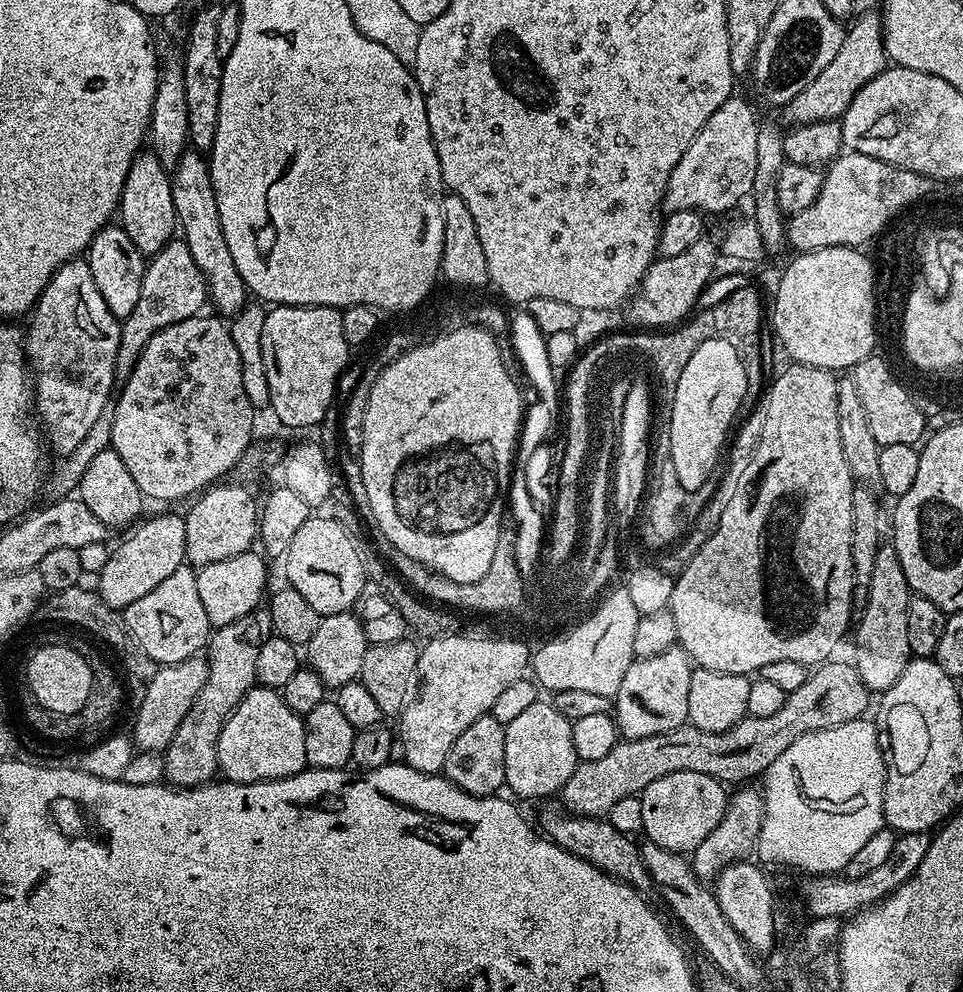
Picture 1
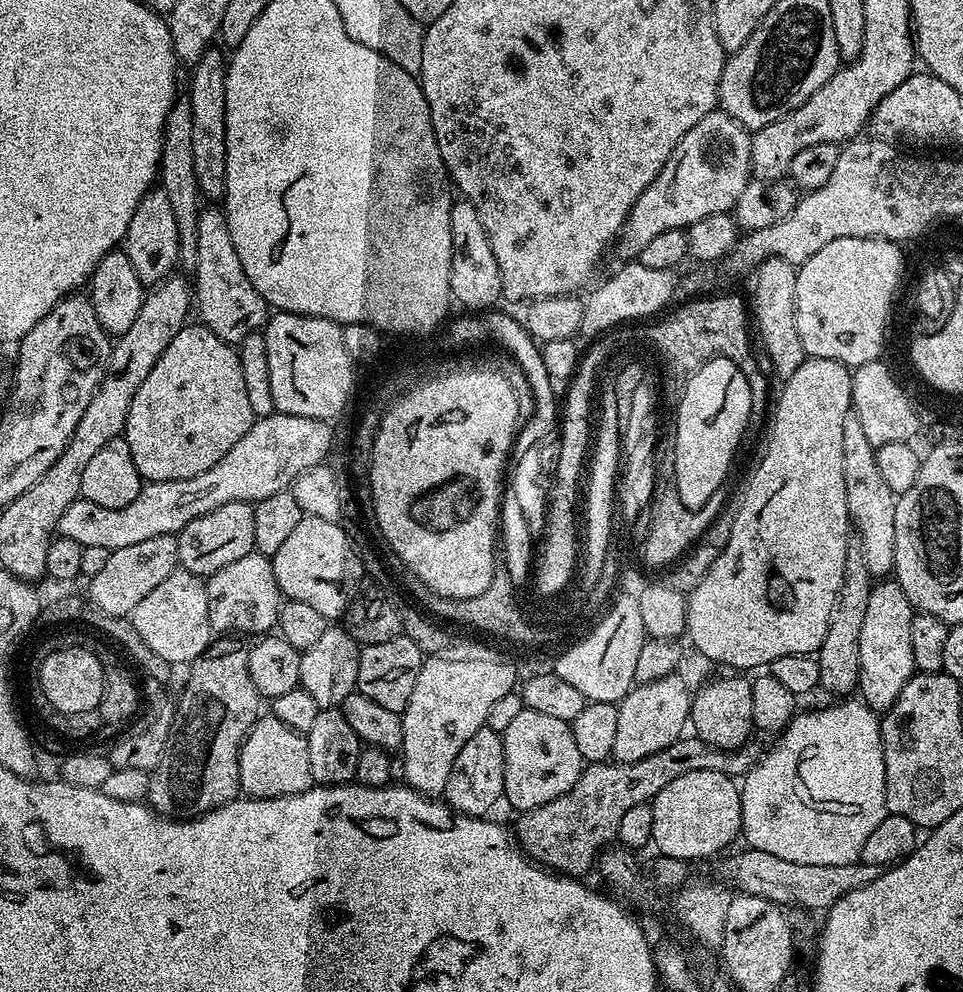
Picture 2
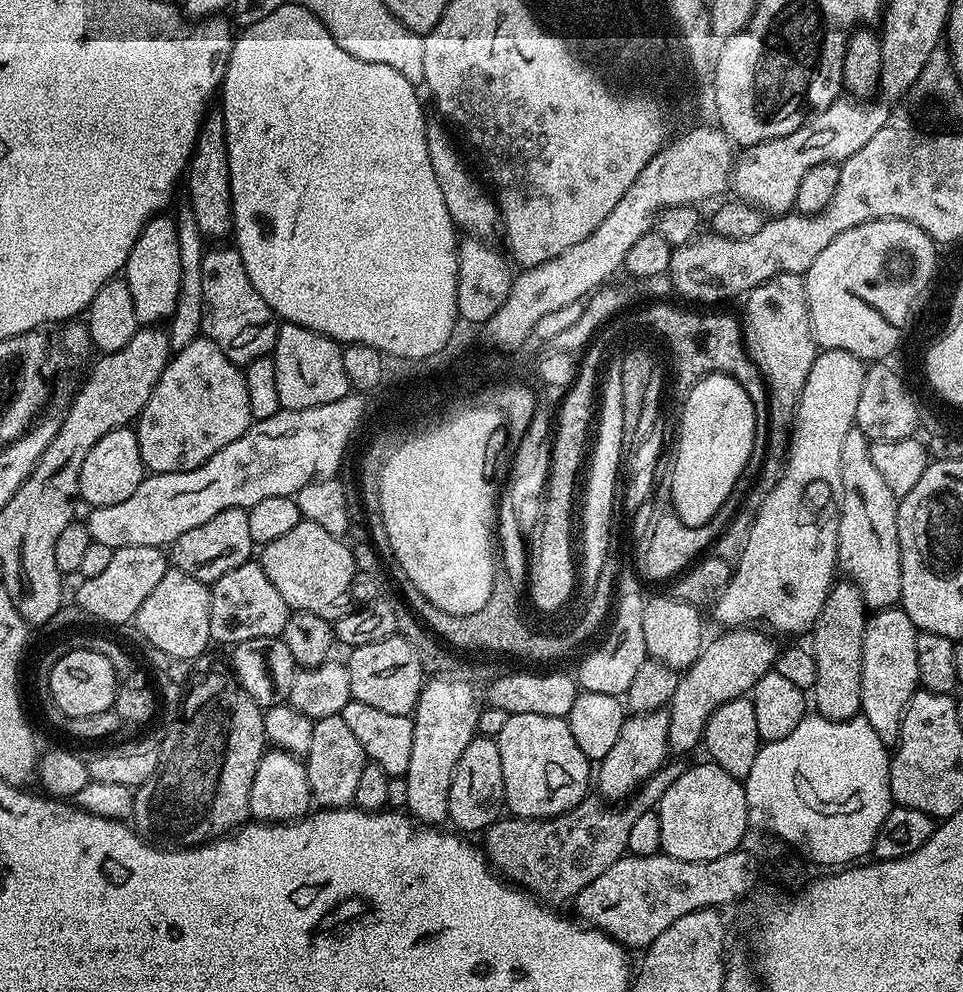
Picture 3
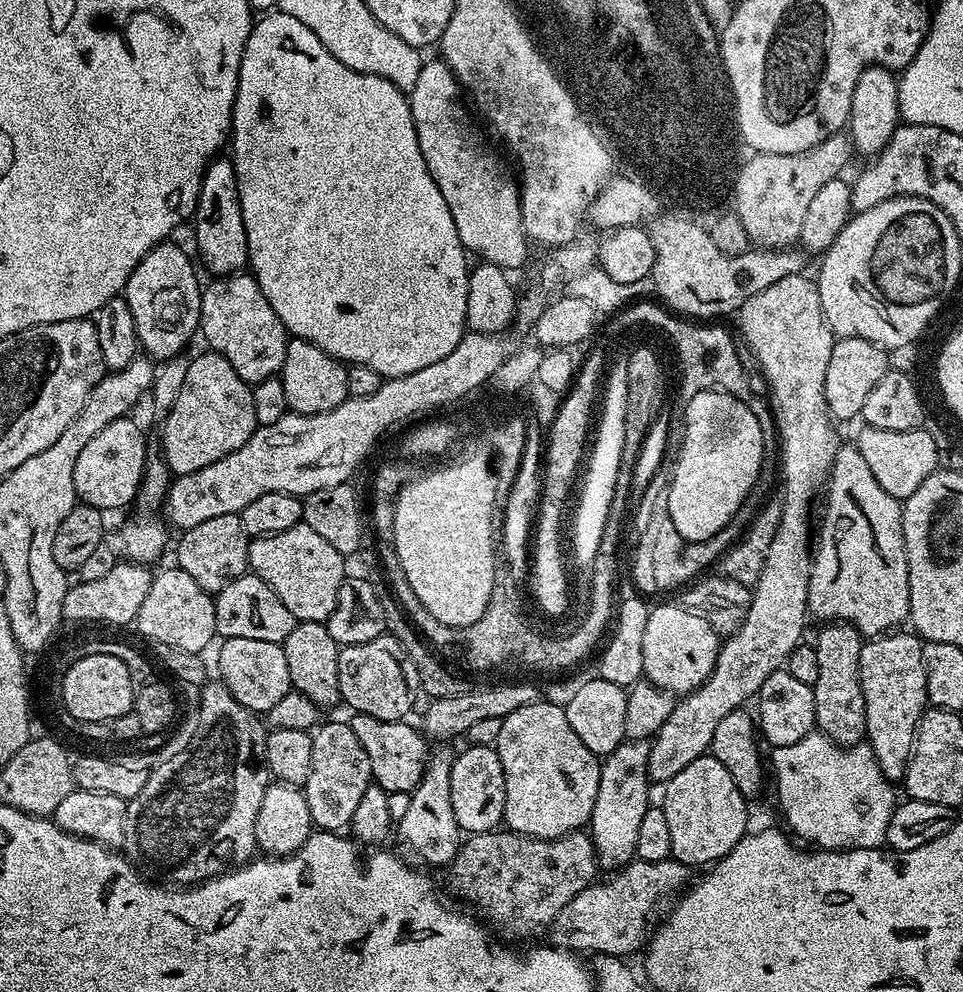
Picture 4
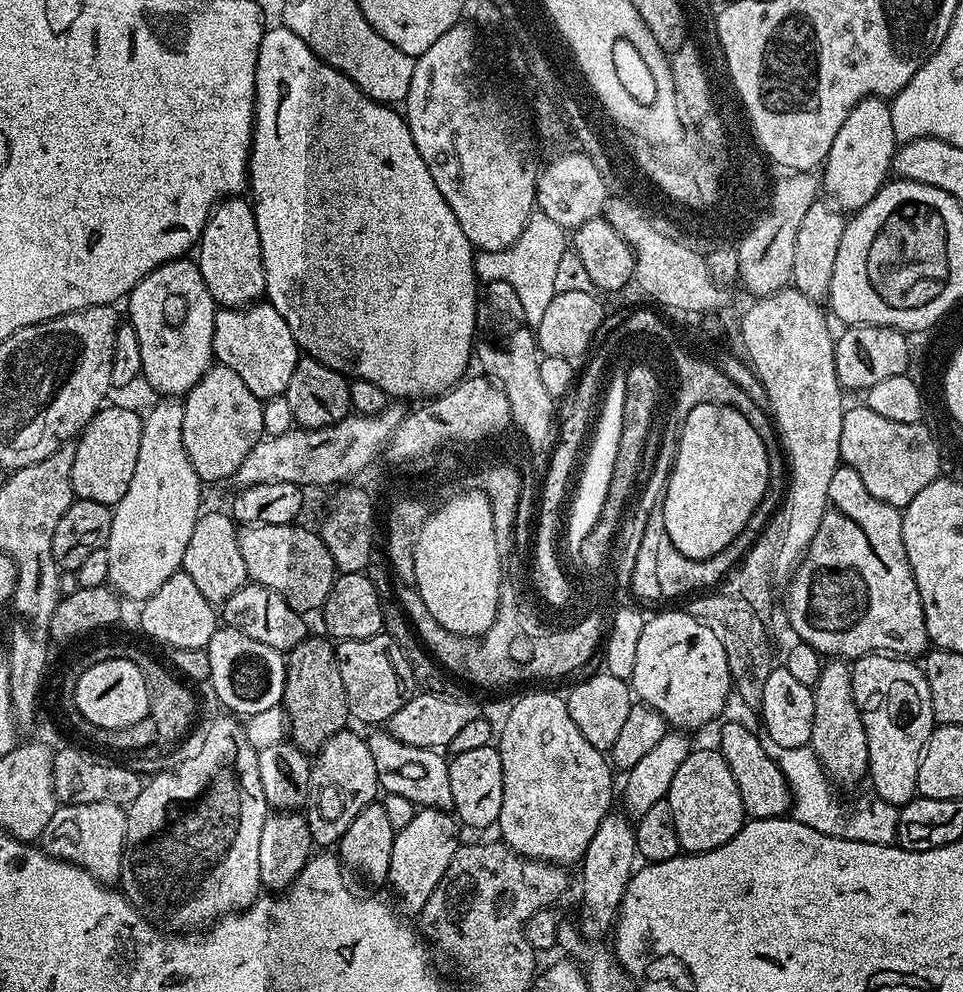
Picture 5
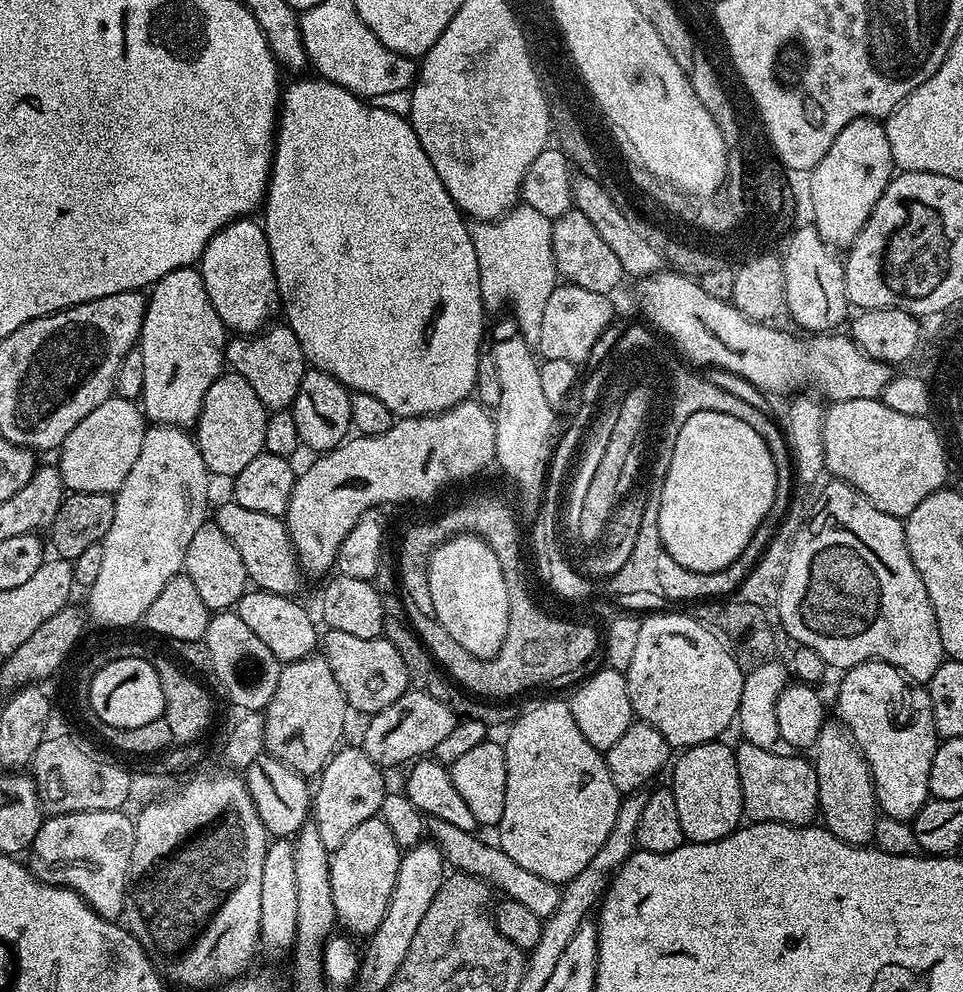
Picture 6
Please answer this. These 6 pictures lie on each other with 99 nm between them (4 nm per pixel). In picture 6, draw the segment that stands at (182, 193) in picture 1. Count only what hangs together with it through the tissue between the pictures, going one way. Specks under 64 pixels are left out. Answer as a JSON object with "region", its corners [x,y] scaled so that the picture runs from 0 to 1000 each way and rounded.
{"region":[[[290,326],[256,341],[238,342],[233,353],[236,370],[260,385],[264,397],[268,397],[279,416],[302,412],[318,374],[316,354],[309,341],[305,341],[305,333],[301,333],[298,326]]]}

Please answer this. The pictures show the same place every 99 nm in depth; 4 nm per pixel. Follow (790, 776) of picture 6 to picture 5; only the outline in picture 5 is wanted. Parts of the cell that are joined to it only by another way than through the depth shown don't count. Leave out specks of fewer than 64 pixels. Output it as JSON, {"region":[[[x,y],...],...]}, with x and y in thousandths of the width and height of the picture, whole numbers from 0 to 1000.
{"region":[[[752,730],[748,734],[746,757],[754,764],[762,788],[766,788],[766,800],[771,800],[771,813],[780,826],[794,827],[805,823],[818,823],[822,813],[822,797],[812,776],[798,763],[798,755],[773,730]]]}

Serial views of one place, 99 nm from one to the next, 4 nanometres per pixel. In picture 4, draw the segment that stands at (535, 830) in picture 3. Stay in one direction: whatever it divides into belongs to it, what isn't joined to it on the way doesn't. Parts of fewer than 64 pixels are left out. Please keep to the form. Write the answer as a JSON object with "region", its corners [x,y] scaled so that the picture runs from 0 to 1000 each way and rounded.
{"region":[[[512,837],[487,842],[475,857],[467,878],[470,897],[484,910],[495,911],[511,926],[509,935],[512,941],[520,940],[532,948],[548,948],[556,940],[564,935],[566,939],[573,932],[579,917],[584,917],[596,901],[604,901],[609,893],[616,891],[621,883],[621,868],[614,842],[606,837],[588,841],[583,847],[564,847],[540,839]]]}

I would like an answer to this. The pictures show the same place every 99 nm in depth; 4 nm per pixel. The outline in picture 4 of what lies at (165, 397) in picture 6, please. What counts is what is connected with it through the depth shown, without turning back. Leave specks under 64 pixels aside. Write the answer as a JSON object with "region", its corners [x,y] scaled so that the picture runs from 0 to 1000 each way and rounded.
{"region":[[[180,244],[162,246],[139,268],[127,295],[139,317],[139,329],[145,351],[159,364],[169,365],[188,358],[191,350],[205,338],[208,329],[210,282],[204,279],[205,267]]]}

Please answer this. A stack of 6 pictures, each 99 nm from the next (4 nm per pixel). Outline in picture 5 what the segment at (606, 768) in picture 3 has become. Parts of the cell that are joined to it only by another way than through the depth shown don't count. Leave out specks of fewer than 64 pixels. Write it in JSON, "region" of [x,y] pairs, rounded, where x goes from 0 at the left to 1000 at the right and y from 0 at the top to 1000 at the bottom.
{"region":[[[632,818],[621,833],[621,841],[617,841],[617,845],[613,847],[613,853],[601,872],[606,916],[602,919],[600,934],[607,947],[623,950],[630,940],[632,943],[637,939],[640,925],[644,921],[644,910],[650,901],[650,893],[656,888],[656,880],[661,874],[660,836],[657,828],[647,818]]]}

